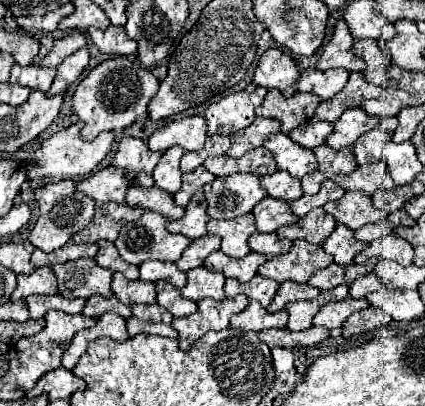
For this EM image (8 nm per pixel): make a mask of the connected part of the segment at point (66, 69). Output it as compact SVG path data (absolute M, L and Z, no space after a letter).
M82 47L80 51L76 51L74 55L70 55L68 59L62 61L48 95L64 93L80 77L80 73L86 69L86 65L88 65L88 49Z

